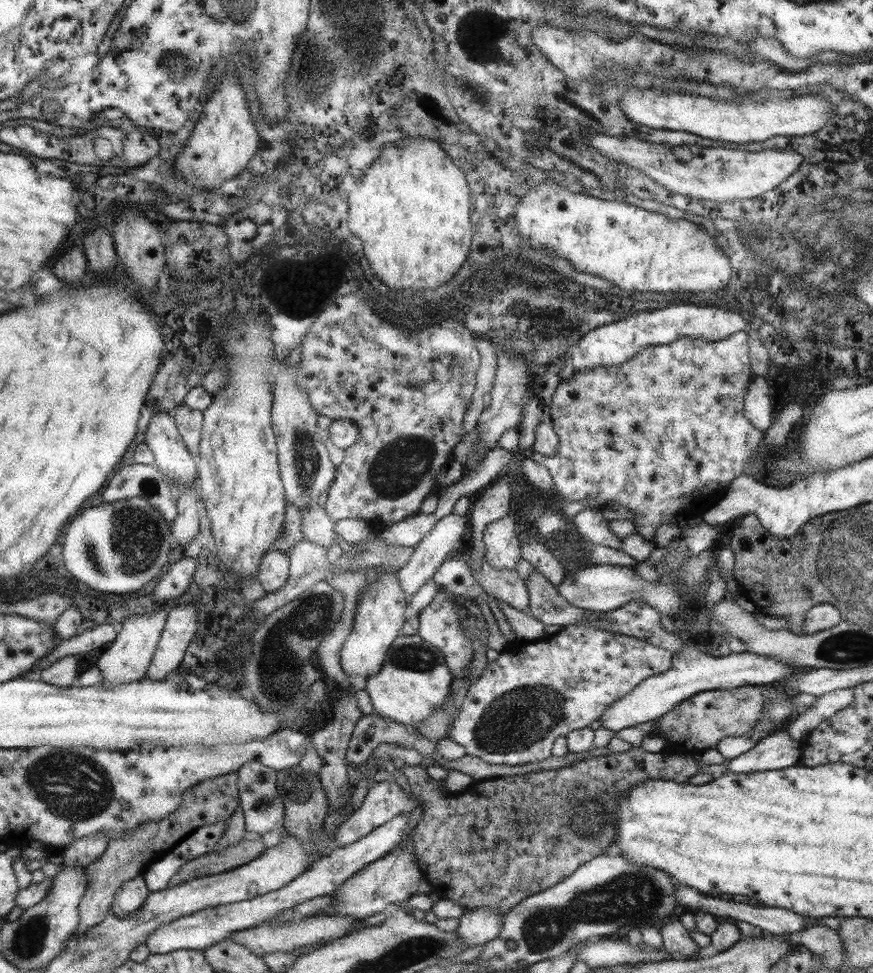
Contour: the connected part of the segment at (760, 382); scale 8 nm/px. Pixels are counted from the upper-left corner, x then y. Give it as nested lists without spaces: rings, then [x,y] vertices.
[[[754,375],[751,388],[745,398],[745,415],[763,433],[770,428],[774,420],[773,400],[770,397],[770,392],[770,386],[766,379]]]

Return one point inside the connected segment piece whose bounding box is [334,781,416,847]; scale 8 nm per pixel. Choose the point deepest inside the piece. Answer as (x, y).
(385, 800)

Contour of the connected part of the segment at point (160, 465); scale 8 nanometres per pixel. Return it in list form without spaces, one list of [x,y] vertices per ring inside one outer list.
[[[158,411],[145,432],[145,443],[154,453],[155,466],[166,479],[174,483],[189,485],[196,481],[198,473],[190,452],[182,442],[182,436],[172,413]]]

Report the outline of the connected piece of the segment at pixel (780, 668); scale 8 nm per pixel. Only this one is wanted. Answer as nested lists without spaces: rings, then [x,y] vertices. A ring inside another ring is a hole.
[[[682,637],[683,645],[674,655],[672,667],[660,675],[643,680],[631,694],[618,699],[600,718],[602,727],[618,732],[643,722],[657,722],[683,700],[709,690],[735,689],[752,684],[762,688],[777,685],[782,679],[798,675],[805,670],[796,665],[782,663],[772,657],[759,656],[753,652],[732,653],[729,656],[711,656],[690,644]]]

